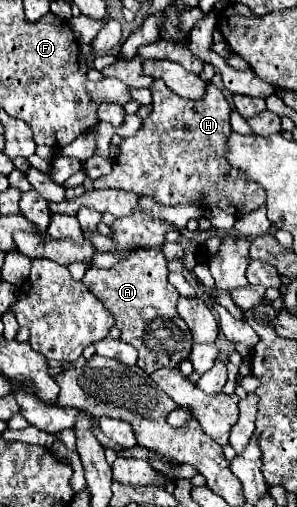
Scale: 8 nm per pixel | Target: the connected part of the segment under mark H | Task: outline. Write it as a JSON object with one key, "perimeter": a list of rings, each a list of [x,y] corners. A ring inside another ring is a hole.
{"perimeter":[[[153,81],[151,85],[153,93],[153,111],[149,117],[143,121],[143,127],[131,135],[125,137],[119,145],[121,153],[113,163],[113,171],[105,177],[95,179],[95,189],[123,189],[123,191],[133,191],[139,197],[155,197],[155,201],[161,201],[161,205],[221,205],[223,211],[229,211],[231,215],[243,213],[243,211],[255,211],[265,203],[265,189],[257,185],[255,181],[249,181],[245,173],[237,173],[225,157],[225,139],[229,139],[231,125],[229,125],[229,115],[231,107],[223,93],[215,85],[207,85],[205,97],[193,101],[193,99],[183,99],[177,97],[163,81]]]}

